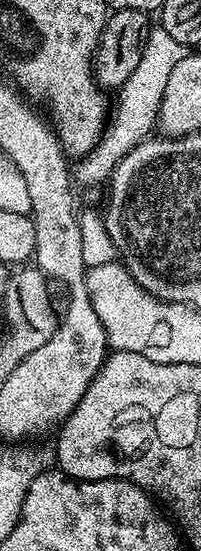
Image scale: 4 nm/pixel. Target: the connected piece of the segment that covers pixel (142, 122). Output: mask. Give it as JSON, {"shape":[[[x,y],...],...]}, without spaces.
{"shape":[[[162,27],[149,28],[146,47],[142,51],[142,63],[134,67],[134,75],[118,91],[118,101],[114,103],[103,137],[92,152],[77,162],[77,169],[75,166],[74,175],[79,184],[81,182],[84,185],[96,185],[102,181],[107,182],[111,178],[113,167],[132,151],[138,142],[148,139],[159,120],[161,99],[170,79],[170,71],[178,67],[185,55],[185,45],[178,43],[178,39],[173,39],[170,31]]]}

